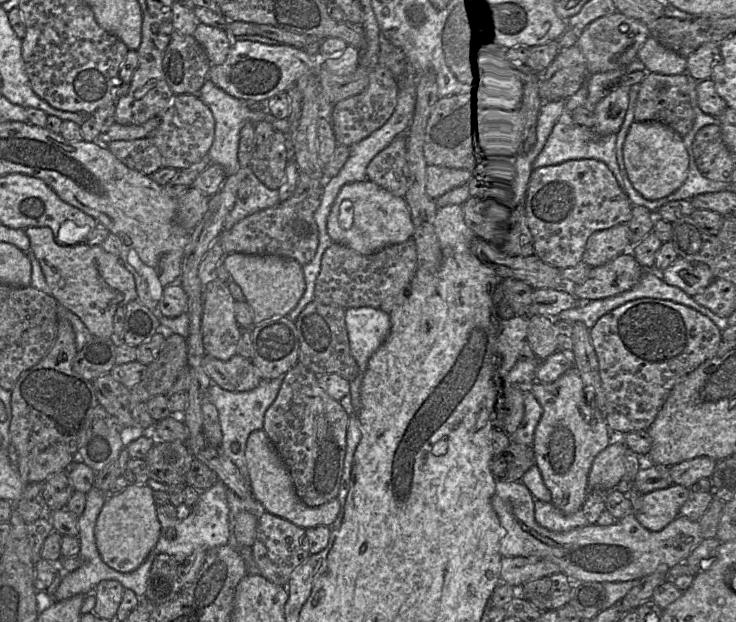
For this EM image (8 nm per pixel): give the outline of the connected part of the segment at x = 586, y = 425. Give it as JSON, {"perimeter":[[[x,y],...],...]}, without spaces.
{"perimeter":[[[575,367],[552,383],[536,380],[531,391],[542,407],[532,445],[534,464],[551,493],[551,503],[564,515],[570,515],[581,509],[589,493],[588,475],[593,460],[616,435],[609,429],[604,412],[588,404],[581,376]]]}

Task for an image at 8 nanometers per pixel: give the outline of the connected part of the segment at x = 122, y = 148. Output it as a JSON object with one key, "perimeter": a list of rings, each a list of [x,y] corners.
{"perimeter":[[[152,138],[116,140],[107,148],[127,167],[145,175],[150,176],[162,168],[162,157]]]}

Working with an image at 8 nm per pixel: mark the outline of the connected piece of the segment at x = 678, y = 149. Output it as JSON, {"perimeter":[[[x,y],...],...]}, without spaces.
{"perimeter":[[[634,121],[623,144],[623,159],[633,187],[647,200],[658,200],[676,191],[686,180],[689,155],[683,137],[661,122]]]}

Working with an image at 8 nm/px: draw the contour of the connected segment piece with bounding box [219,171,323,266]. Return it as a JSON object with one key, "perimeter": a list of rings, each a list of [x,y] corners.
{"perimeter":[[[300,171],[296,188],[287,200],[251,214],[231,229],[222,231],[219,238],[224,253],[270,254],[293,258],[301,266],[309,263],[315,256],[319,244],[314,213],[320,205],[322,192],[321,181]]]}

